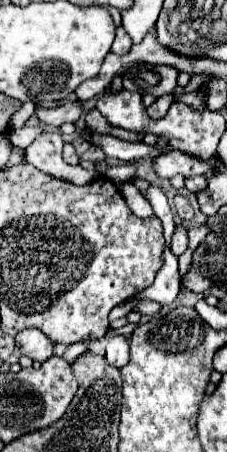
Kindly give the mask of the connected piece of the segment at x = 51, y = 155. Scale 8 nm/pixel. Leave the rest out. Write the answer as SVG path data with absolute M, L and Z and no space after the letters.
M43 132L39 134L33 144L25 150L25 164L33 164L37 170L51 174L61 180L69 180L75 184L87 184L95 180L95 172L87 172L81 166L65 164L63 156L63 138L57 132Z

